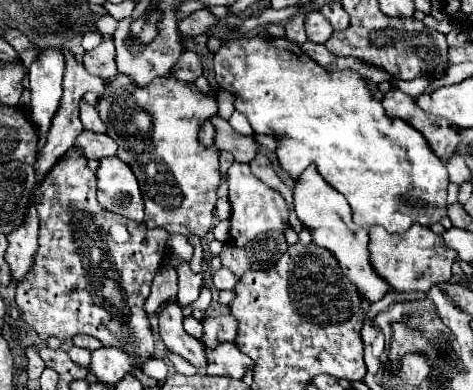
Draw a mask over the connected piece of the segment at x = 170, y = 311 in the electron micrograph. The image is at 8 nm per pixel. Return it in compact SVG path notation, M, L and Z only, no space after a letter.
M165 303L159 313L159 333L167 349L185 357L195 367L205 365L205 347L183 329L183 313L177 303Z

